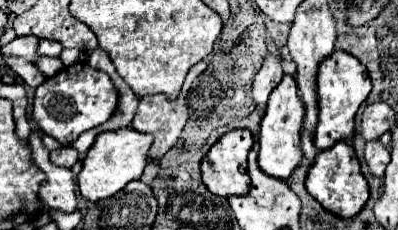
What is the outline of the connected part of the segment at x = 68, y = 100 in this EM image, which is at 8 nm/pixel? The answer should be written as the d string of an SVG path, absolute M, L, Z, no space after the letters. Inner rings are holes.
M74 64L60 70L56 76L48 78L42 86L36 88L32 120L44 134L56 138L62 146L68 146L82 132L104 124L112 116L116 102L118 92L108 74L88 64Z

